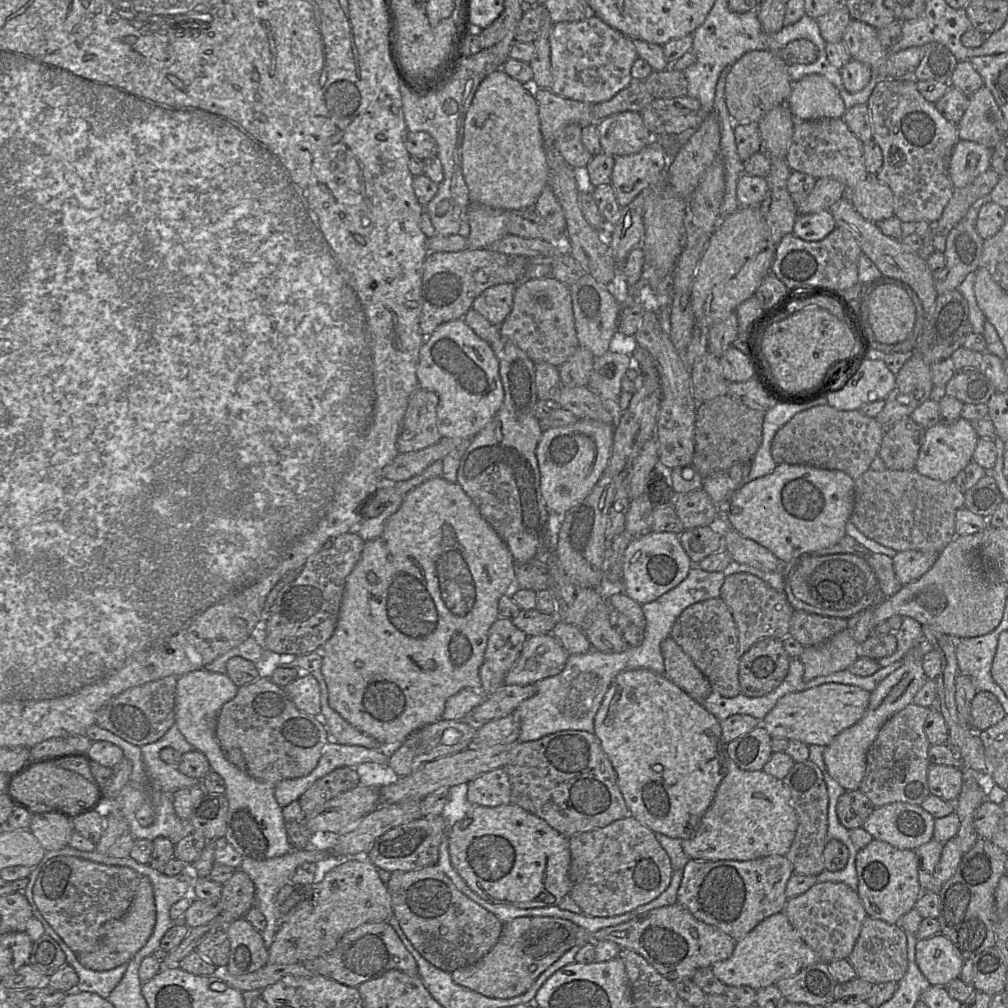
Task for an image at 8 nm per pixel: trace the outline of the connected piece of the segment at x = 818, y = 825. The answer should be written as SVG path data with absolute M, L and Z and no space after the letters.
M811 760L795 762L782 780L790 792L792 806L798 818L798 827L789 851L785 855L791 862L794 873L819 875L824 868L823 851L827 843L828 792L823 774Z

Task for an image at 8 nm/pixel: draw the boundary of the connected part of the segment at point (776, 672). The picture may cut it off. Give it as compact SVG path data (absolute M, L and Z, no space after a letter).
M759 640L739 658L740 694L760 697L776 689L788 674L790 659L782 640Z

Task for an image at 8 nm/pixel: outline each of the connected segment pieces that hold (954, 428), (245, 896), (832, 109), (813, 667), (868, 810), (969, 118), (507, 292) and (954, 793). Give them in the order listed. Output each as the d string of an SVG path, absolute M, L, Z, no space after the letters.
M959 418L953 423L939 422L925 430L923 444L919 450L915 470L934 480L951 481L971 461L979 440L973 423Z
M235 869L231 878L223 884L220 902L221 915L230 924L254 906L255 887L251 878L243 871Z
M819 74L793 83L787 104L796 121L842 118L847 110L839 90Z
M846 628L820 645L803 647L799 659L804 666L804 680L809 681L818 676L847 670L859 658L859 646L860 644L851 637Z
M860 790L845 791L837 802L837 816L848 830L860 828L874 810L868 797Z
M984 85L968 99L968 106L957 123L960 140L993 149L1006 135L1006 123L991 91Z
M503 283L484 290L472 303L477 311L490 323L499 326L512 310L516 284Z
M930 764L927 781L930 794L954 803L962 790L962 769L958 765Z

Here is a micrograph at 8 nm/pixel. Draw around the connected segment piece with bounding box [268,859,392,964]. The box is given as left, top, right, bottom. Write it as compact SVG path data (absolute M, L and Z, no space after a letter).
M344 859L324 876L319 876L307 890L306 897L282 917L273 943L268 949L268 963L302 964L332 951L349 930L367 922L388 921L392 915L391 898L377 870L378 868L368 859Z

